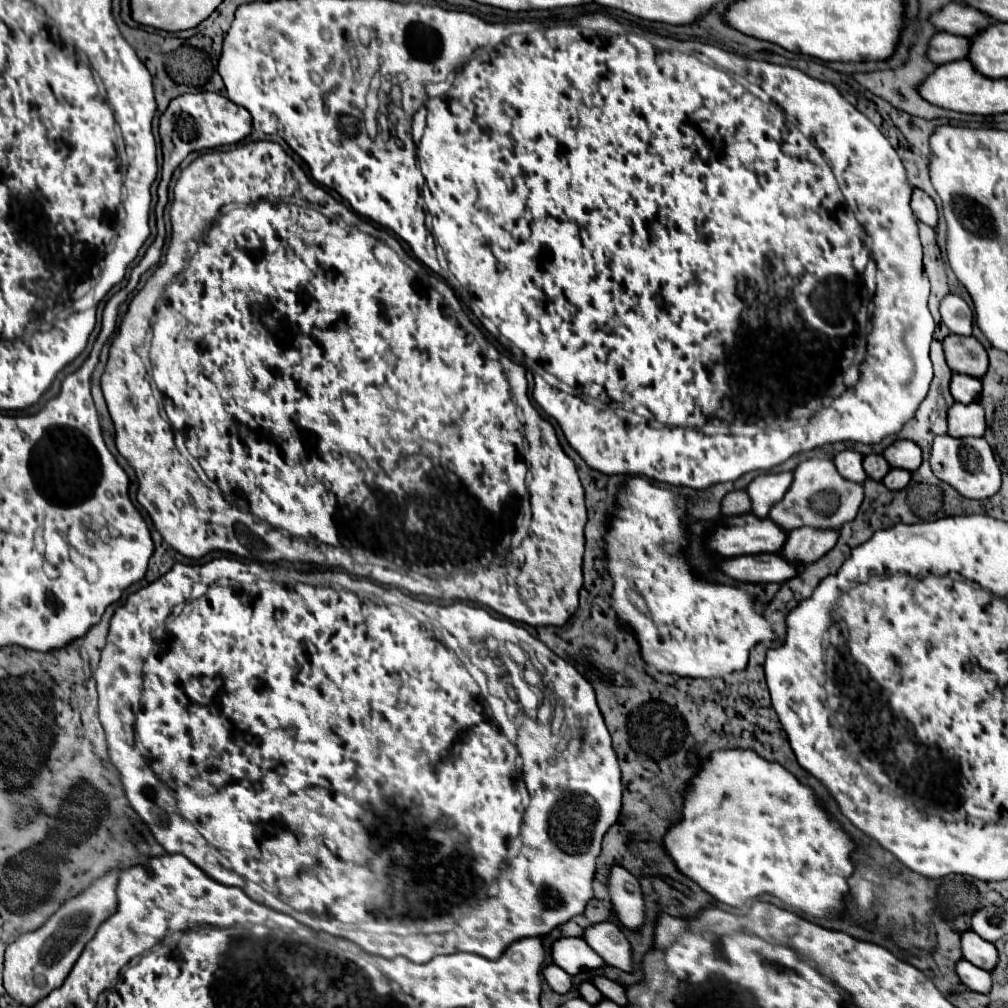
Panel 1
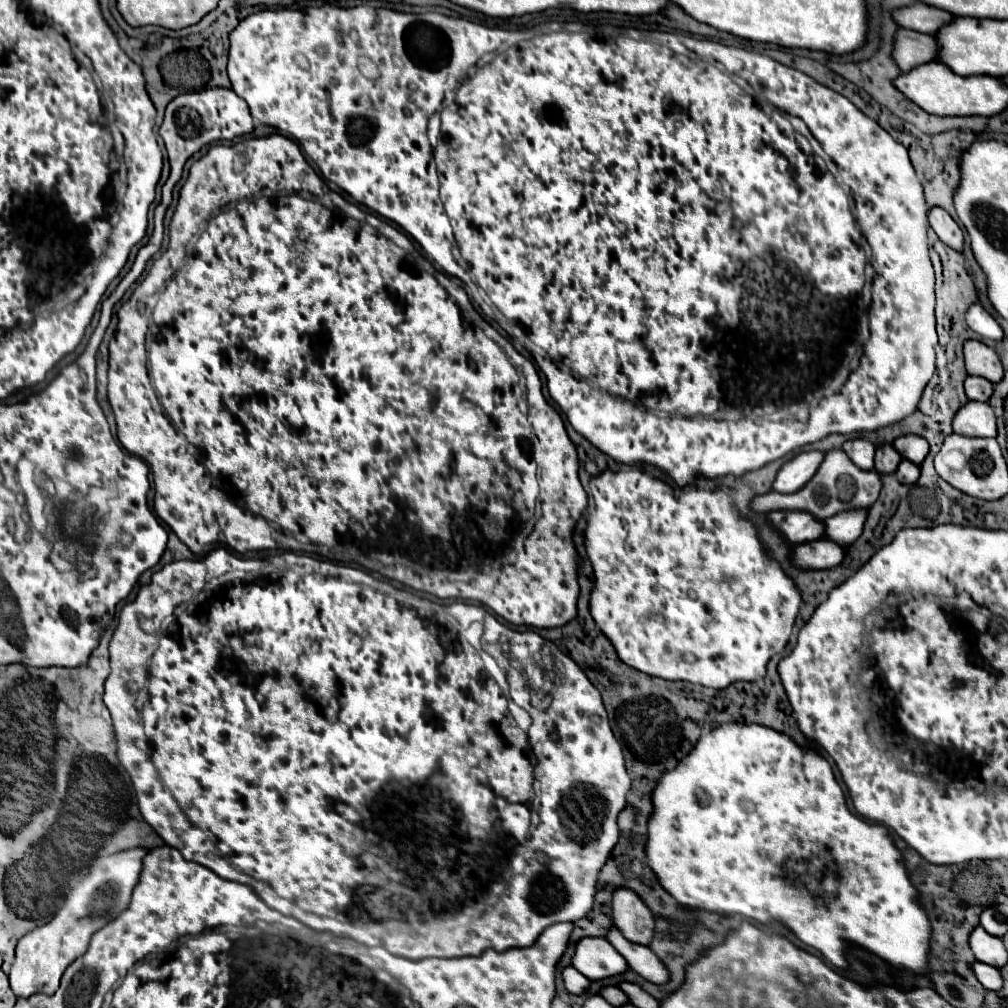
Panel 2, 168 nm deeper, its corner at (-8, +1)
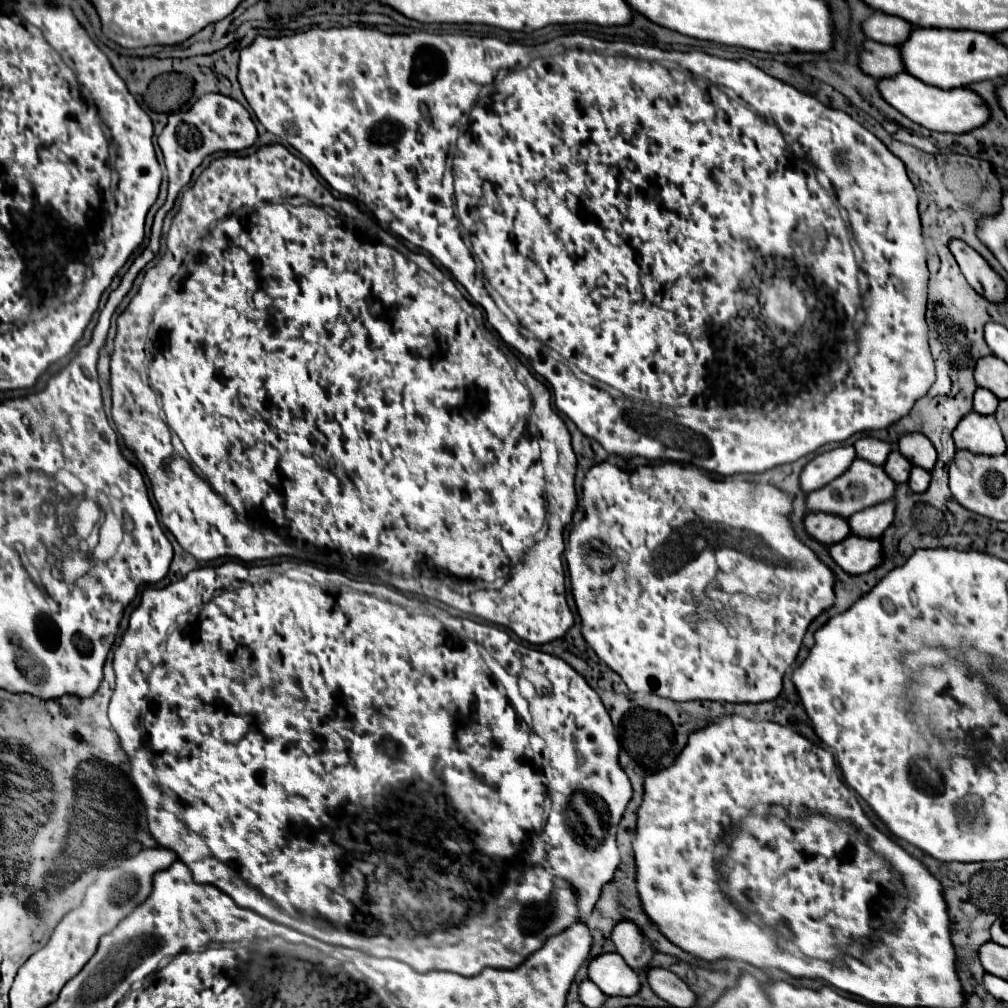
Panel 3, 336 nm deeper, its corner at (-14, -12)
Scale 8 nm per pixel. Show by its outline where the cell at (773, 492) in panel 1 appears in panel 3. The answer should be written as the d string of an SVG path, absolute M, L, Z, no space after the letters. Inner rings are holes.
M840 446L830 452L818 454L802 470L802 476L800 476L802 490L808 494L808 492L818 490L824 484L832 482L834 478L844 474L844 470L848 470L848 466L854 462L854 458L856 458L854 446Z

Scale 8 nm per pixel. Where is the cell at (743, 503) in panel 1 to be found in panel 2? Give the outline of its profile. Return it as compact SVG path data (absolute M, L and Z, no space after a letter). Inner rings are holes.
M840 449L828 451L824 455L822 465L818 467L816 475L796 493L792 495L782 495L782 493L764 493L764 495L756 495L750 501L750 509L756 513L770 513L770 511L806 511L810 513L814 519L824 521L826 517L832 517L840 511L846 509L868 509L880 493L880 475L876 471L862 471L858 469L852 461L848 461L846 453Z

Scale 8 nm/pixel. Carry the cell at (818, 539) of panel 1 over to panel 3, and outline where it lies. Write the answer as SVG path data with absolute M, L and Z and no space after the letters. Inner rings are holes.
M890 498L872 508L856 512L852 518L848 518L852 534L872 536L872 538L882 536L884 530L894 522L894 510L896 510L896 498Z

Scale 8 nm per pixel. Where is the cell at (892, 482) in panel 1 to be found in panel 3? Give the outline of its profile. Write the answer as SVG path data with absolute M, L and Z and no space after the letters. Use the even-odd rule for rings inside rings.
M914 466L908 484L910 484L912 492L924 492L928 488L928 484L930 484L930 472L920 468L920 466Z

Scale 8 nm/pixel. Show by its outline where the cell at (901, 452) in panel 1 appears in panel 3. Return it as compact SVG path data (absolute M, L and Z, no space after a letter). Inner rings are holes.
M904 434L898 440L898 448L912 464L920 468L932 470L932 466L936 464L936 448L924 434Z

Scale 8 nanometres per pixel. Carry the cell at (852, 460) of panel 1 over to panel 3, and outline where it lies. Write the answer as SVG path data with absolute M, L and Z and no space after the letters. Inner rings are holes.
M860 438L856 444L856 454L858 458L864 458L868 462L876 462L876 464L884 464L890 450L892 450L892 444L890 442L884 442L884 440L878 440L878 438Z

